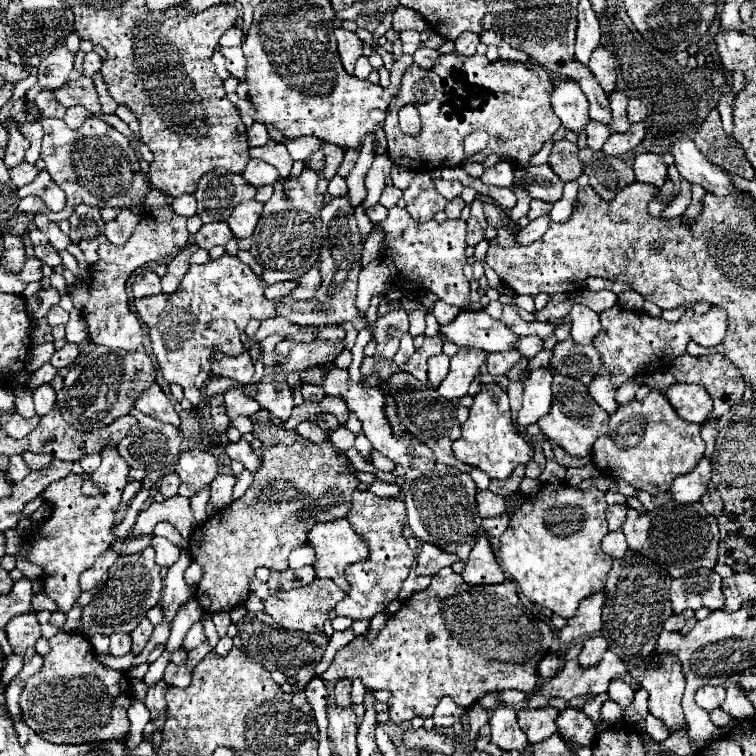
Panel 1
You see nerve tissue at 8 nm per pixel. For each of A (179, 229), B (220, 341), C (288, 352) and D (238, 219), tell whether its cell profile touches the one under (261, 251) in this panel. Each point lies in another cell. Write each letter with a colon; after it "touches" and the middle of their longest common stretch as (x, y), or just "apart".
A: apart
B: touches (264, 279)
C: apart
D: touches (257, 220)

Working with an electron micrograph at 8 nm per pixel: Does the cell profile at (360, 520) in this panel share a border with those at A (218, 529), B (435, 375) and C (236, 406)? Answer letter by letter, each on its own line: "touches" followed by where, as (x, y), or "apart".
A: touches (351, 503)
B: apart
C: apart

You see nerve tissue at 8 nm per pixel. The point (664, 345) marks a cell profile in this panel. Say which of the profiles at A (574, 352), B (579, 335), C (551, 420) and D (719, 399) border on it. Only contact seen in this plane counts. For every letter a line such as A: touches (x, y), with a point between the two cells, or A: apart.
A: touches (601, 361)
B: touches (600, 327)
C: touches (596, 403)
D: touches (675, 357)

